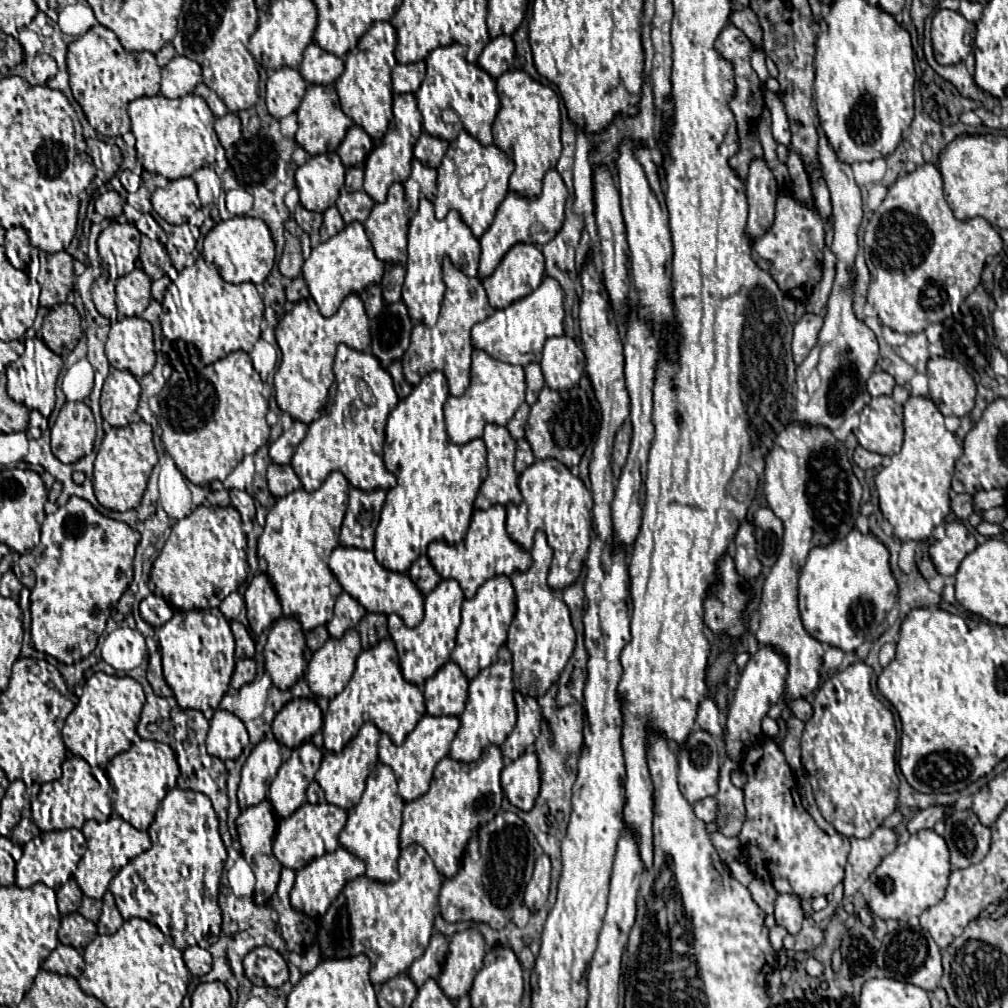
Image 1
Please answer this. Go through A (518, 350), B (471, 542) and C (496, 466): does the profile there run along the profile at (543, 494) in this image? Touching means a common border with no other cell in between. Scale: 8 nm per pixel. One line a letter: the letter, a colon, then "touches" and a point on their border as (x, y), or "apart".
A: apart
B: touches (510, 535)
C: touches (519, 491)

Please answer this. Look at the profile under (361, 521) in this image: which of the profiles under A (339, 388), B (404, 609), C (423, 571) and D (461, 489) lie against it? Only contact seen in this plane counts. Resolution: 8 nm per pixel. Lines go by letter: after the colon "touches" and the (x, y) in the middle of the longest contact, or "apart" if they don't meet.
A: touches (367, 489)
B: touches (355, 546)
C: apart
D: touches (379, 520)

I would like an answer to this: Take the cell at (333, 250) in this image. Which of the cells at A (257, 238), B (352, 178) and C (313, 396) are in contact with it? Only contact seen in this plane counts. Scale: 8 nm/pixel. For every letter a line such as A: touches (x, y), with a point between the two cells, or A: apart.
A: apart
B: apart
C: touches (336, 309)

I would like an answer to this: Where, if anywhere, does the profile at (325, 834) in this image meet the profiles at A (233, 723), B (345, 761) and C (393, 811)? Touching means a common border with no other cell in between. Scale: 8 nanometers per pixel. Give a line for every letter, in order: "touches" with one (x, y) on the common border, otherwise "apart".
A: apart
B: touches (336, 805)
C: touches (342, 828)

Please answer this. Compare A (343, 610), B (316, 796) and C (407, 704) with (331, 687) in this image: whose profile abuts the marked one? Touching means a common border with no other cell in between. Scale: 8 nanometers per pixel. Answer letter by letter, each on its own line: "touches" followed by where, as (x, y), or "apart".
A: touches (344, 632)
B: apart
C: touches (349, 678)

